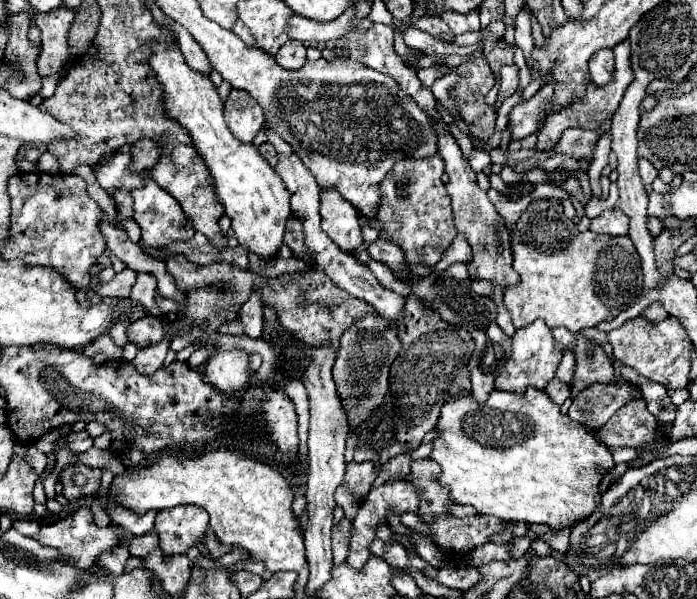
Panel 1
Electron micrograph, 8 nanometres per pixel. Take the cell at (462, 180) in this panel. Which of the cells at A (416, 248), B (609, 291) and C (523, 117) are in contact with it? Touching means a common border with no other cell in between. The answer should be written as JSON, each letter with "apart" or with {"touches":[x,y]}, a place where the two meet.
{"A":{"touches":[451,208]},"B":{"touches":[513,266]},"C":"apart"}

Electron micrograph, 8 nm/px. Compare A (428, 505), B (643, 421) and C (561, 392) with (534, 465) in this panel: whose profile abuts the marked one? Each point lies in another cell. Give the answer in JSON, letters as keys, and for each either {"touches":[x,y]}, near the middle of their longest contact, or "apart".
{"A":{"touches":[441,482]},"B":{"touches":[601,440]},"C":{"touches":[550,397]}}

